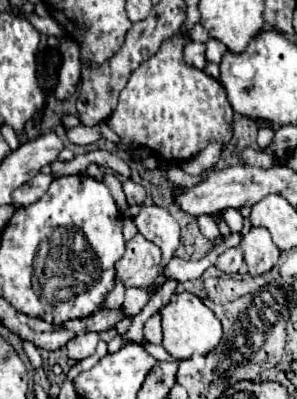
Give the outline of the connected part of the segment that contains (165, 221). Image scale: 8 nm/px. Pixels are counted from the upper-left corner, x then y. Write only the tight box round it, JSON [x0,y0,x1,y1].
[133,203,179,267]

